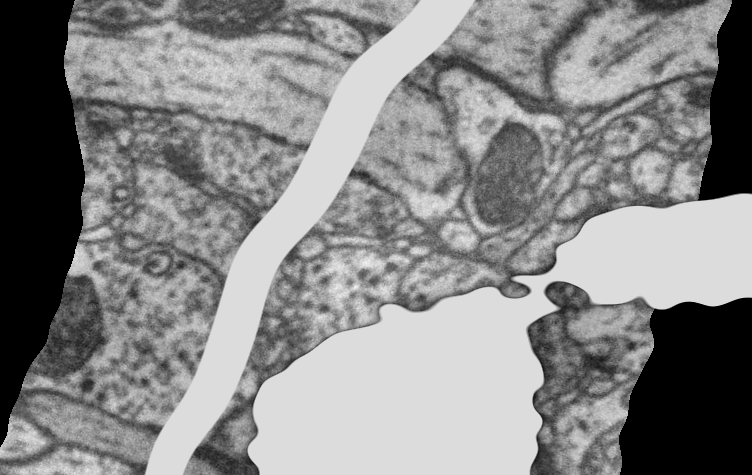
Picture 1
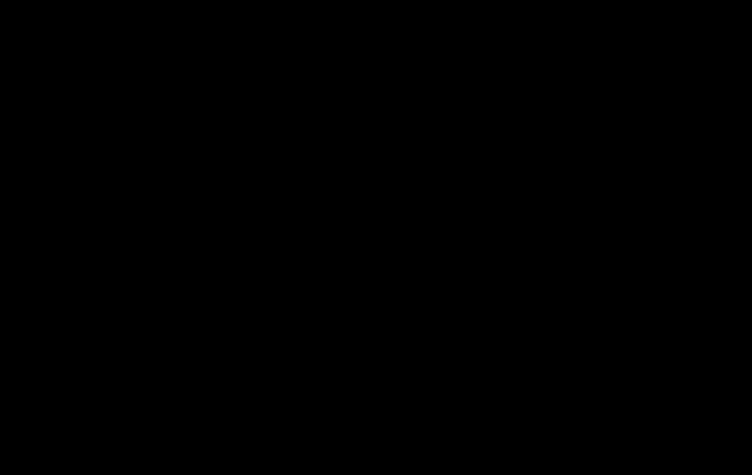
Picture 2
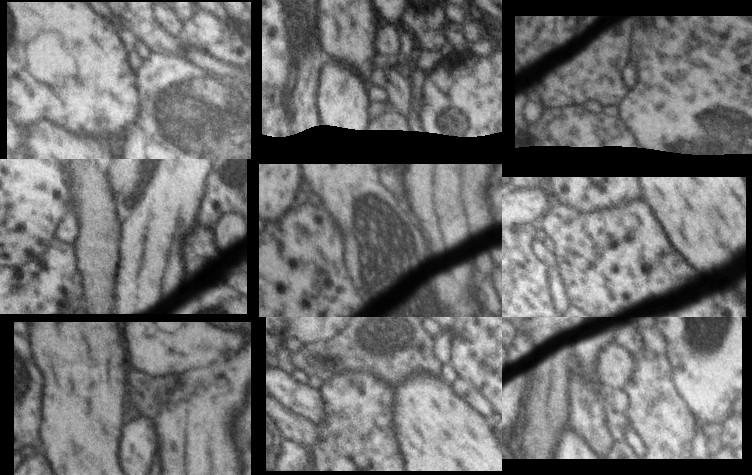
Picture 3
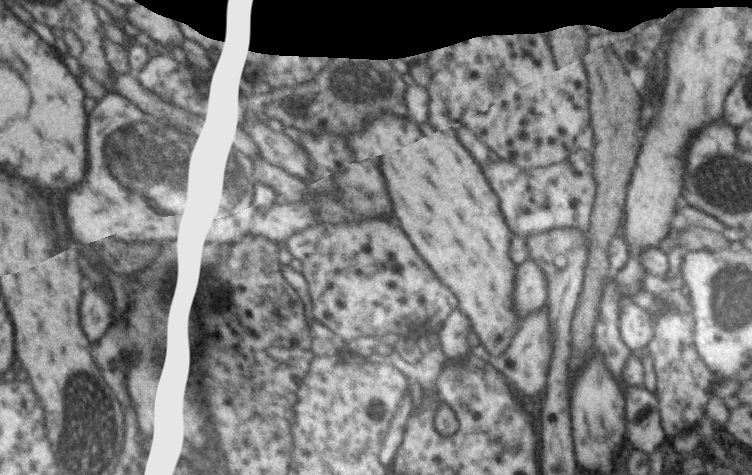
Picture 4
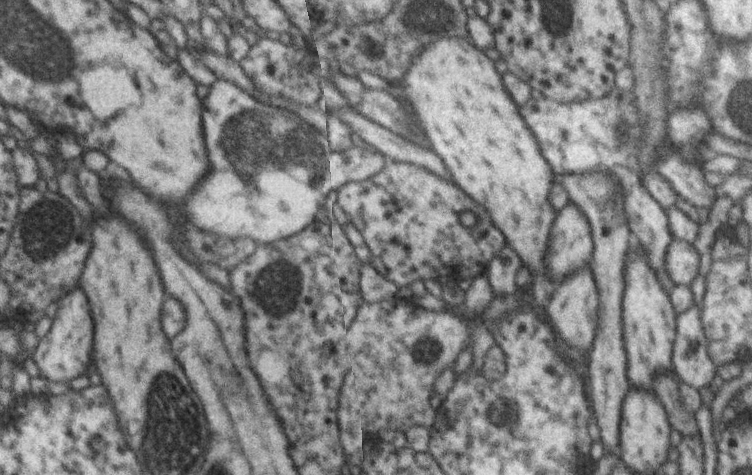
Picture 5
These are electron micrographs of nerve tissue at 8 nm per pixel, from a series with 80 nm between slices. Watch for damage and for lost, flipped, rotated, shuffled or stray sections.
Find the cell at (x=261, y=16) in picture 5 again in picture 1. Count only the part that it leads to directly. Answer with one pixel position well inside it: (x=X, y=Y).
(x=649, y=171)

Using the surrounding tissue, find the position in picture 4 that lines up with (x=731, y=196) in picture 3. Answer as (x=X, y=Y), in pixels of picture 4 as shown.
(x=489, y=224)

